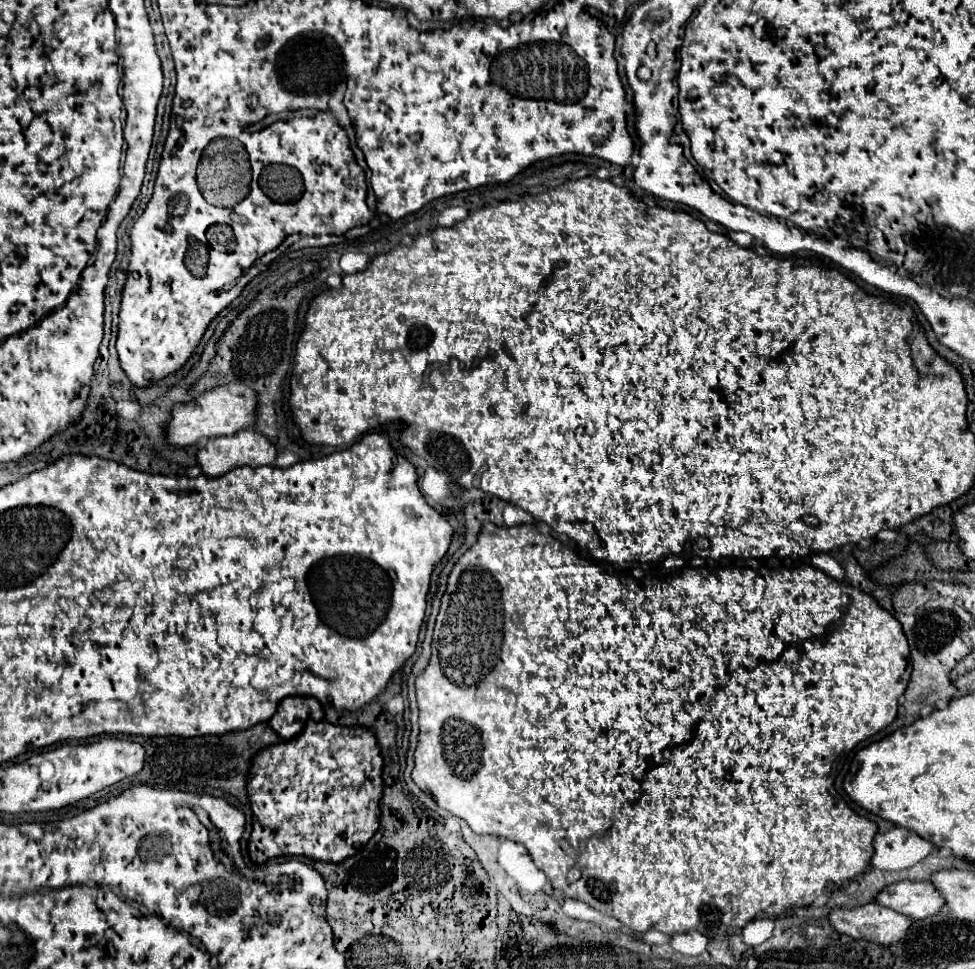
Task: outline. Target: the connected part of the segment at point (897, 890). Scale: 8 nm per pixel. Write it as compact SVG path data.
M900 881L886 885L876 895L876 903L912 919L924 919L938 913L942 907L940 895L936 895L928 881Z

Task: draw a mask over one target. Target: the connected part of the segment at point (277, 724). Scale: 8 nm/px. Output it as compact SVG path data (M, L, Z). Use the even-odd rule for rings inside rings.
M286 697L280 701L278 711L272 715L268 725L282 739L290 739L304 729L308 719L320 721L322 717L324 717L324 711L316 699L312 699L312 697Z

